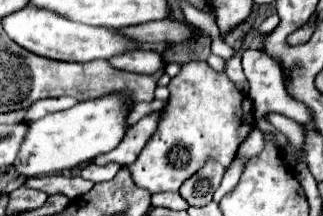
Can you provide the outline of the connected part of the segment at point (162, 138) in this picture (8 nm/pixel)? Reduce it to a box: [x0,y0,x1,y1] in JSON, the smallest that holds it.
[128,60,256,194]

